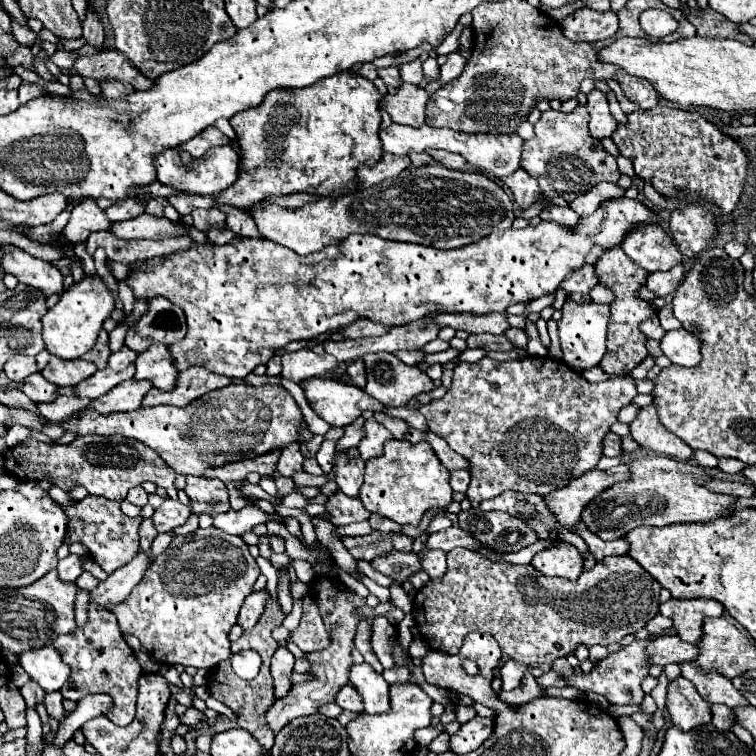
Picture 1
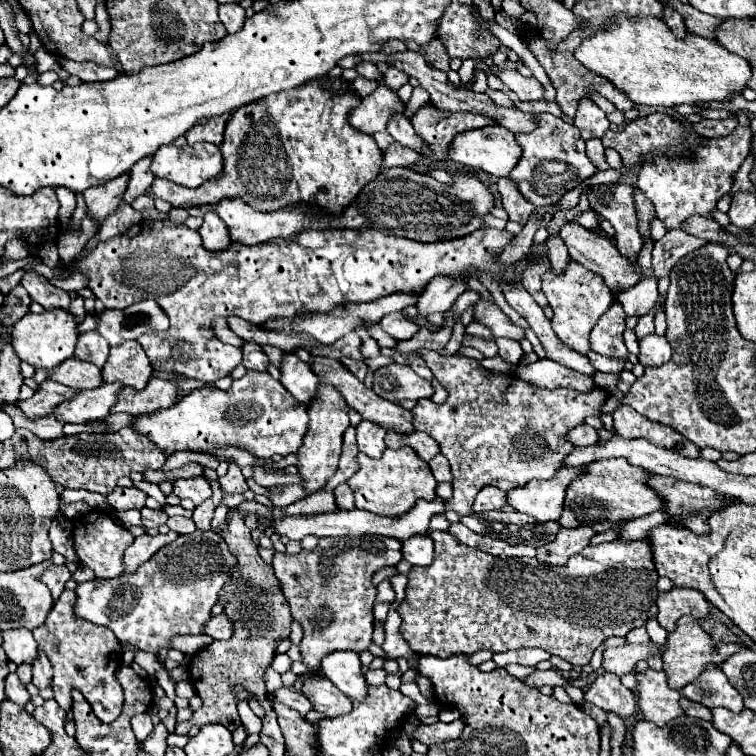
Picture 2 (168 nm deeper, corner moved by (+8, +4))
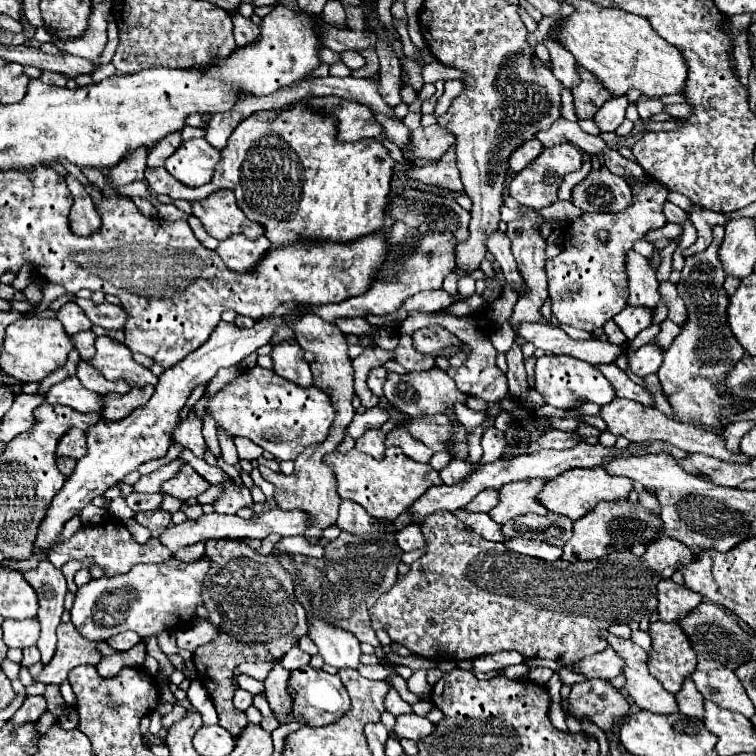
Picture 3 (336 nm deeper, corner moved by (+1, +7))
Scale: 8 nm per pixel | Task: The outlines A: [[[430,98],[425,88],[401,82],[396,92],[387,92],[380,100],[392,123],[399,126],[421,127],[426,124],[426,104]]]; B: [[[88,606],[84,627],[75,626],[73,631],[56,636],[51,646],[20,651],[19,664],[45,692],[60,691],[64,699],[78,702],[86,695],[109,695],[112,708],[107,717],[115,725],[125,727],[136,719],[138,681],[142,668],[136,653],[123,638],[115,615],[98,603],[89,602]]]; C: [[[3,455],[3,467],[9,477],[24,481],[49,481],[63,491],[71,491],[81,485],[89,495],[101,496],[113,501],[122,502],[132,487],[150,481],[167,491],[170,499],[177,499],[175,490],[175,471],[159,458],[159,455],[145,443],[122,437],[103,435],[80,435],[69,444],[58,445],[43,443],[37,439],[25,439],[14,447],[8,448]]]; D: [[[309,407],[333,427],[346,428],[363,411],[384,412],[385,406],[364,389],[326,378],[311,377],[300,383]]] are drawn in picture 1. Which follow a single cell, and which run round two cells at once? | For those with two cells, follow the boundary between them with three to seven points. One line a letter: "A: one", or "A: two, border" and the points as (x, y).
A: one
B: two, border (51, 646), (56, 650), (69, 670), (60, 690)
C: one
D: one

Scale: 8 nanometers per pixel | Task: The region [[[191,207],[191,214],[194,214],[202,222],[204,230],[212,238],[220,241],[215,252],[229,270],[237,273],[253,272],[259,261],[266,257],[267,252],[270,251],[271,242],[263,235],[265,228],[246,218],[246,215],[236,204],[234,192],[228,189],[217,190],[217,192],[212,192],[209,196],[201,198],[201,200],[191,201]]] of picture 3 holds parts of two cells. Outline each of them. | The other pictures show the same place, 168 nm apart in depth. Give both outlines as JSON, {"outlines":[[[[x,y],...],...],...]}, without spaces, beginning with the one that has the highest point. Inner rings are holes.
{"outlines":[[[[228,189],[212,192],[201,200],[193,200],[191,207],[191,214],[202,222],[204,230],[216,240],[226,240],[233,234],[256,240],[265,232],[261,224],[246,218],[236,204],[234,192]]],[[[233,234],[230,238],[221,240],[215,252],[229,270],[250,273],[257,268],[259,261],[266,257],[270,248],[271,242],[264,235],[250,240],[242,234]]]]}

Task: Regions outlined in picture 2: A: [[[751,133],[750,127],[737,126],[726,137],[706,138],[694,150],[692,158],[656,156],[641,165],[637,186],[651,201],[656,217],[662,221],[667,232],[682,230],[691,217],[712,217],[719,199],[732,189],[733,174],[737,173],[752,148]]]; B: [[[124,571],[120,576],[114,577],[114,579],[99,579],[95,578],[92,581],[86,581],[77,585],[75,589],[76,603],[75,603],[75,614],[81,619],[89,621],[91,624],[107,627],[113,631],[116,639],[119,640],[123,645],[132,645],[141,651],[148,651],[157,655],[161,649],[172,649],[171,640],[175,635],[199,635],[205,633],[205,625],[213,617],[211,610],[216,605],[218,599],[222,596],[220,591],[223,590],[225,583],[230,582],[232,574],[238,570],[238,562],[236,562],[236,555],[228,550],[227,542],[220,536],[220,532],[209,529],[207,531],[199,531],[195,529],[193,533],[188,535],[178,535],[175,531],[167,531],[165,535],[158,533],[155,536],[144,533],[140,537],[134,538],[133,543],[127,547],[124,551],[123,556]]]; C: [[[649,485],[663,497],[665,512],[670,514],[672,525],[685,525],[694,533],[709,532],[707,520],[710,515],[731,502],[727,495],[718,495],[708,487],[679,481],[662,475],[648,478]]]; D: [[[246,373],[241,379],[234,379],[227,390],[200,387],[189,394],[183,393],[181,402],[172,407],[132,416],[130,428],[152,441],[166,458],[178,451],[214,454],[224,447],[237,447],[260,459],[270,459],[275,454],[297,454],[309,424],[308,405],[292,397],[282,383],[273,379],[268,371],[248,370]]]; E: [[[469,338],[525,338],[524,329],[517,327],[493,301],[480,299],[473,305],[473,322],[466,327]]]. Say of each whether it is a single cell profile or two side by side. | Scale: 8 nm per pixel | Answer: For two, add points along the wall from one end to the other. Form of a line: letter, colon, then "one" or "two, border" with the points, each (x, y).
A: one
B: two, border (178, 536), (164, 546), (161, 546), (134, 571), (129, 574), (122, 574)
C: one
D: one
E: two, border (473, 321), (483, 324), (493, 337)

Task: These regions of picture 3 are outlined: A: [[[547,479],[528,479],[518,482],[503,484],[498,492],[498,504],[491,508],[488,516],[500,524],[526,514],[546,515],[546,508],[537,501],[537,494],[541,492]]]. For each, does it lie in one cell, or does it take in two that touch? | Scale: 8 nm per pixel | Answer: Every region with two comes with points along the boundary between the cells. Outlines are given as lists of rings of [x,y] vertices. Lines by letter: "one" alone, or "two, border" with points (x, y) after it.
A: one

